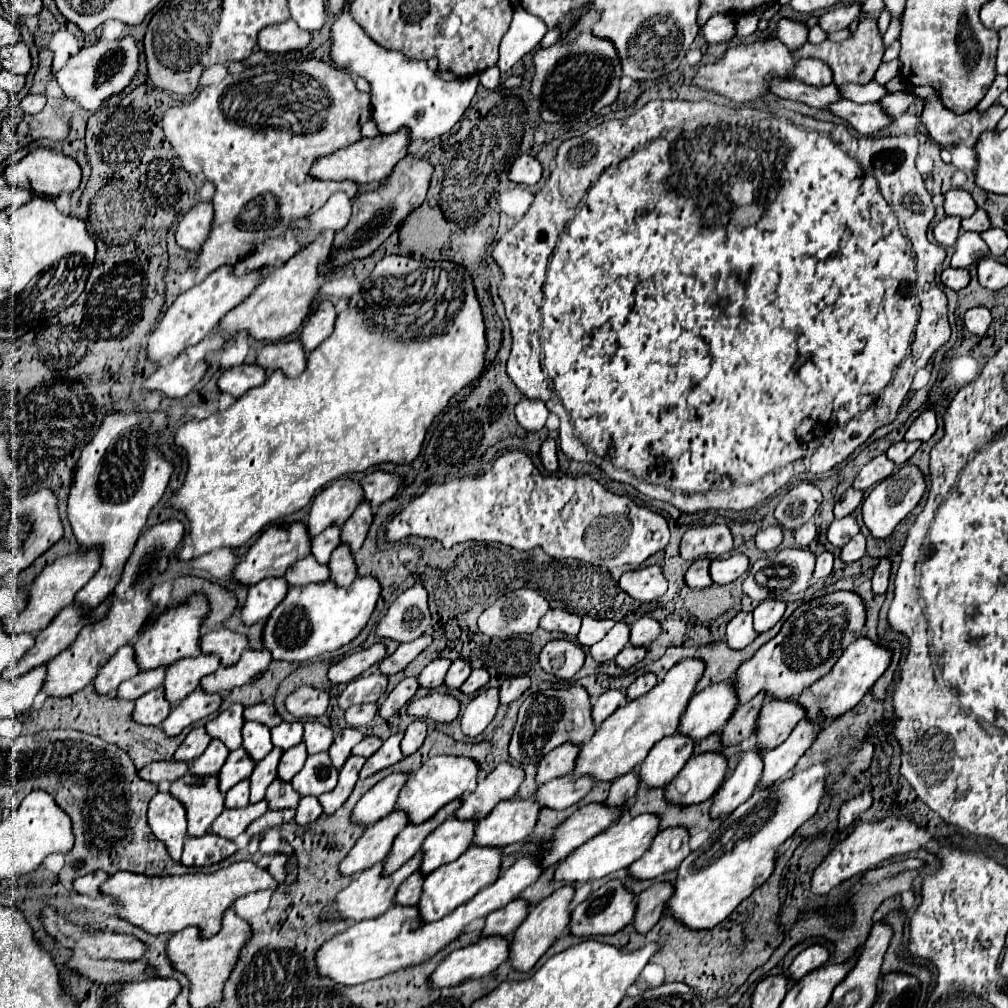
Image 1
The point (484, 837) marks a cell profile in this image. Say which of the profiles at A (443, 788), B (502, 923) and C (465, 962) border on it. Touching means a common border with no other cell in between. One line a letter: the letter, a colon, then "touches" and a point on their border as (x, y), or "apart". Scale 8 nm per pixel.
A: apart
B: apart
C: apart

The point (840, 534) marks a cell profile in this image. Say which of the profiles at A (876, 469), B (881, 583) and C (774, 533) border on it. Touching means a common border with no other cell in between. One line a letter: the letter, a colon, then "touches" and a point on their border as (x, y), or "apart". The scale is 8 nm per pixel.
A: apart
B: apart
C: apart

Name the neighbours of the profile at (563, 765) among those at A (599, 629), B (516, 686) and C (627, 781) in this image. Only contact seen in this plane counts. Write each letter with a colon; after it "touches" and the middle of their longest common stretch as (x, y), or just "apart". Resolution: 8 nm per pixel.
A: apart
B: apart
C: apart

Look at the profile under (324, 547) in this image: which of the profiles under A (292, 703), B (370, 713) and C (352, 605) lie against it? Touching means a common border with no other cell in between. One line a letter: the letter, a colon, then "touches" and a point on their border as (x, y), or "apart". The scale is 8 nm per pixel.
A: apart
B: apart
C: apart

